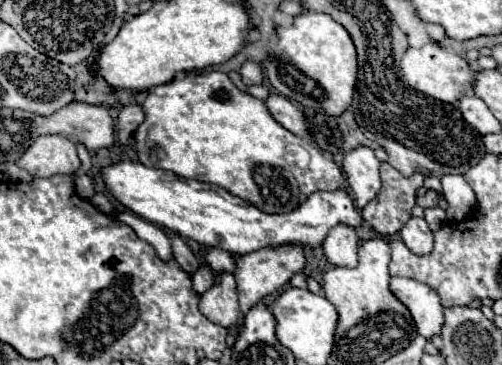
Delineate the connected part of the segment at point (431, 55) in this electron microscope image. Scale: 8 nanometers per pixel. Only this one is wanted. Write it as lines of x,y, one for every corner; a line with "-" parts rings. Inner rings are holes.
426,44
422,48
408,48
406,54
402,56
400,68
402,68
402,76
408,86
412,86
414,90
426,96
432,96
434,100
442,100
450,104
462,98
462,94
470,90
474,82
474,70
468,66
468,62
462,56
450,50
444,50
438,44

